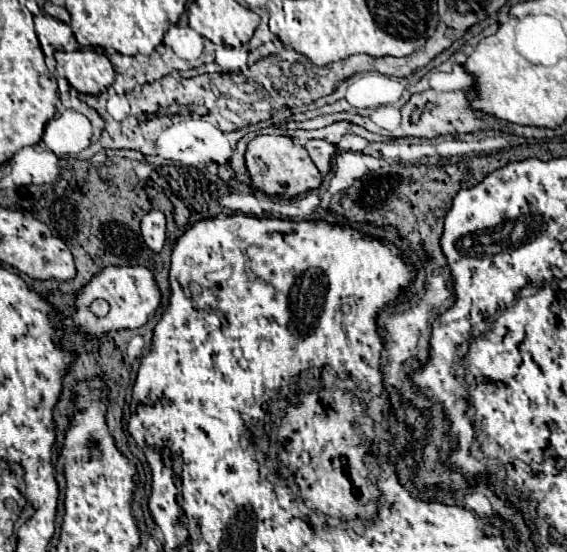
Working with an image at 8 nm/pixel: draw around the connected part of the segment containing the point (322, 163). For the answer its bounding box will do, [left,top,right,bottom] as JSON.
[305,140,337,176]

